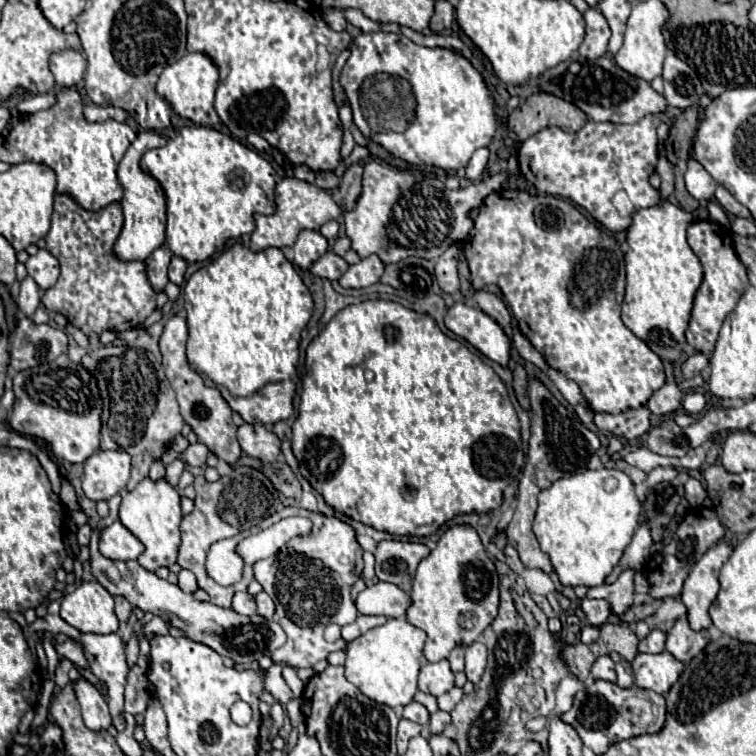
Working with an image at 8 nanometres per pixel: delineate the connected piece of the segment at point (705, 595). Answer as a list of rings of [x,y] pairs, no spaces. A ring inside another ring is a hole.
[[[719,541],[717,545],[707,549],[707,553],[691,567],[689,577],[685,579],[681,601],[689,611],[689,623],[695,631],[711,625],[709,607],[713,605],[719,591],[717,575],[725,559],[729,559],[731,551],[733,551],[731,543]]]

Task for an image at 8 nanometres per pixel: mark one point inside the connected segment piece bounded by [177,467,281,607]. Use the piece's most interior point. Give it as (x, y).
(222, 509)

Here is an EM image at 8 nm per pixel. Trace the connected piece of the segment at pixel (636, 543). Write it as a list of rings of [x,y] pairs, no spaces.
[[[643,517],[643,521],[639,523],[639,527],[635,529],[635,535],[633,535],[633,541],[631,545],[625,549],[625,555],[621,559],[621,563],[613,569],[613,575],[609,575],[609,579],[605,579],[605,583],[613,583],[617,579],[617,575],[627,569],[627,567],[633,567],[633,569],[643,569],[643,565],[647,563],[647,559],[651,557],[649,553],[649,545],[651,545],[651,529],[649,529],[649,521],[647,517]]]

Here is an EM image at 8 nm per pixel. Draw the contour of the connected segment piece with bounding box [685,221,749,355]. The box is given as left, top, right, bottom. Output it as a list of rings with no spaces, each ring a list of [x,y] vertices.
[[[695,221],[687,229],[687,243],[703,265],[703,283],[695,293],[691,321],[685,331],[687,343],[697,353],[711,355],[725,317],[733,311],[737,299],[745,293],[745,287],[749,287],[745,265],[737,259],[737,253],[733,251],[731,235],[733,231],[729,231],[729,227],[719,225],[717,221]]]

